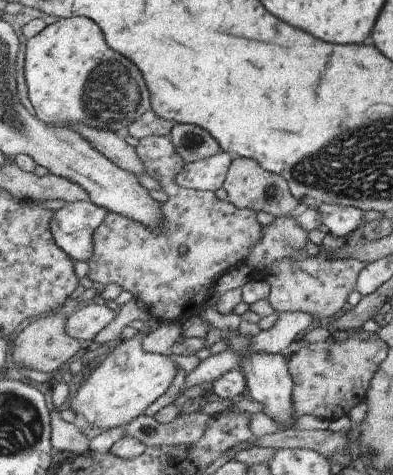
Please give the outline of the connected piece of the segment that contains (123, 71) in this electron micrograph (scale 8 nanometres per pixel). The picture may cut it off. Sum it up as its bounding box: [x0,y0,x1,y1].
[25,17,150,134]

